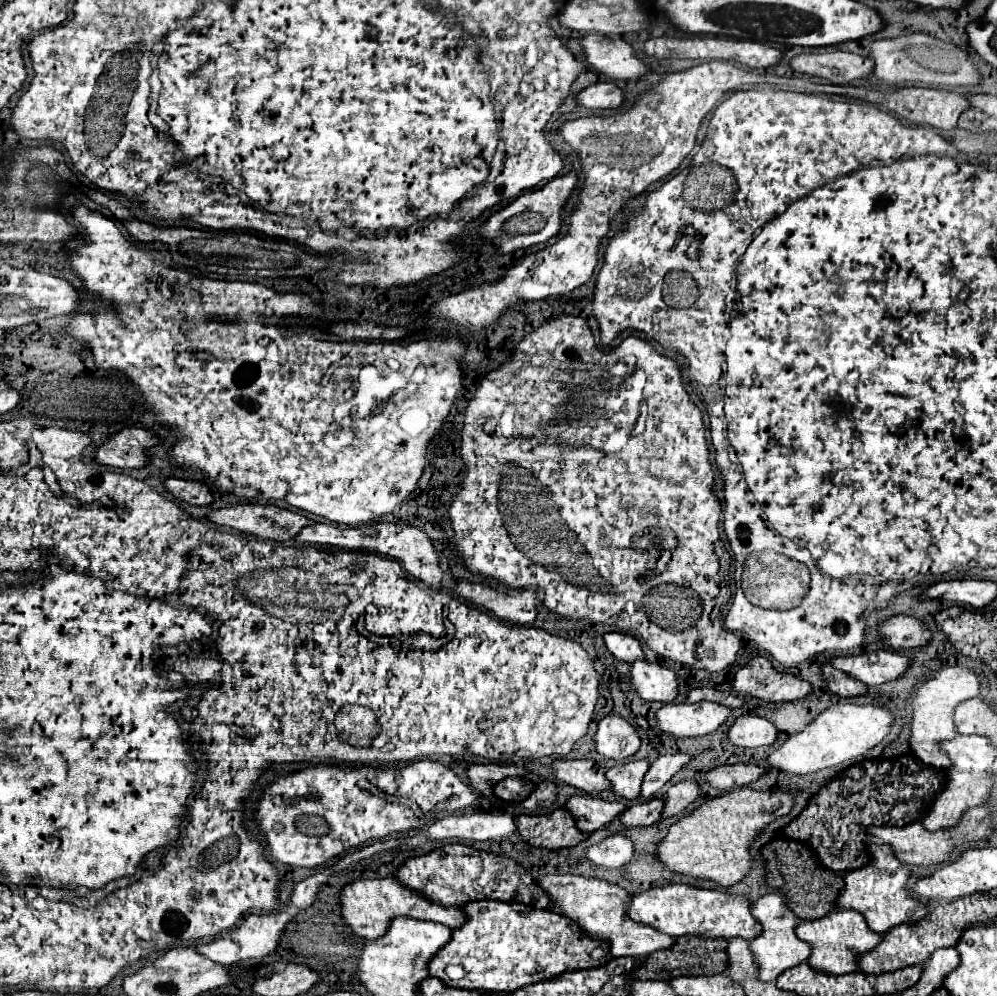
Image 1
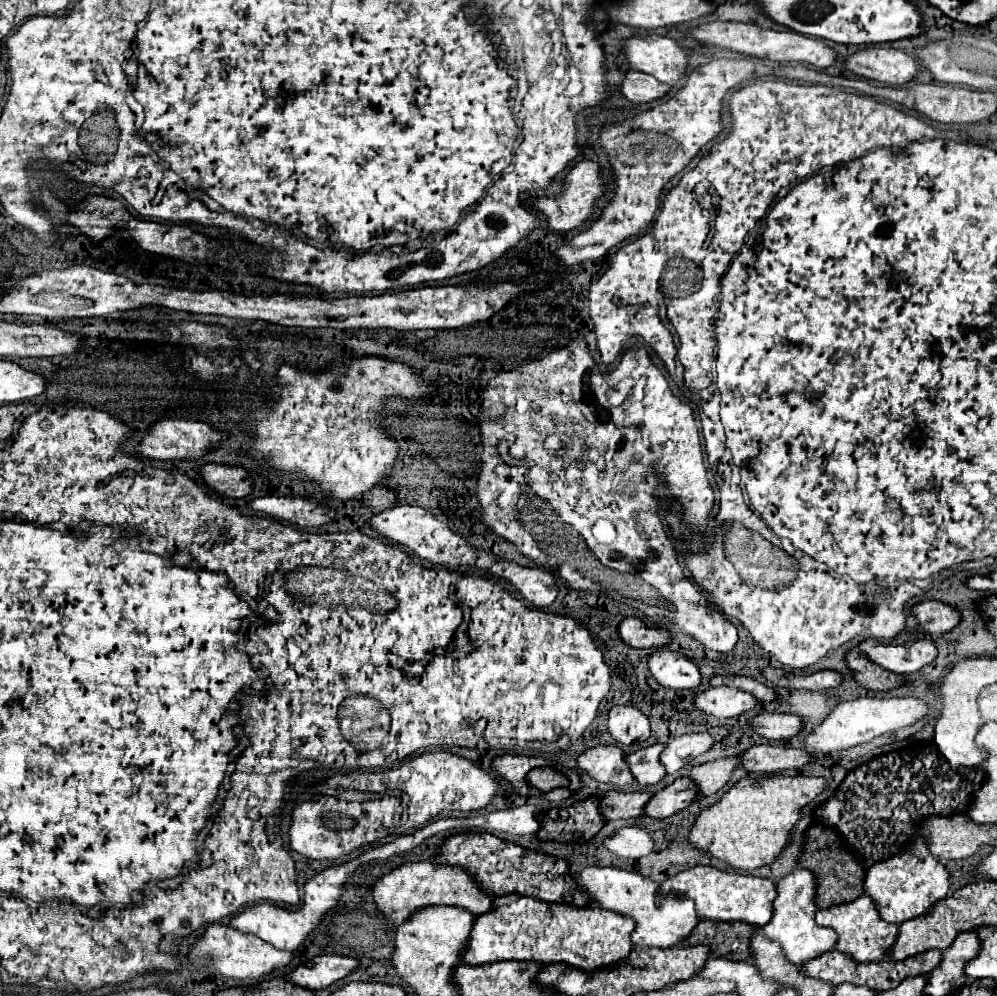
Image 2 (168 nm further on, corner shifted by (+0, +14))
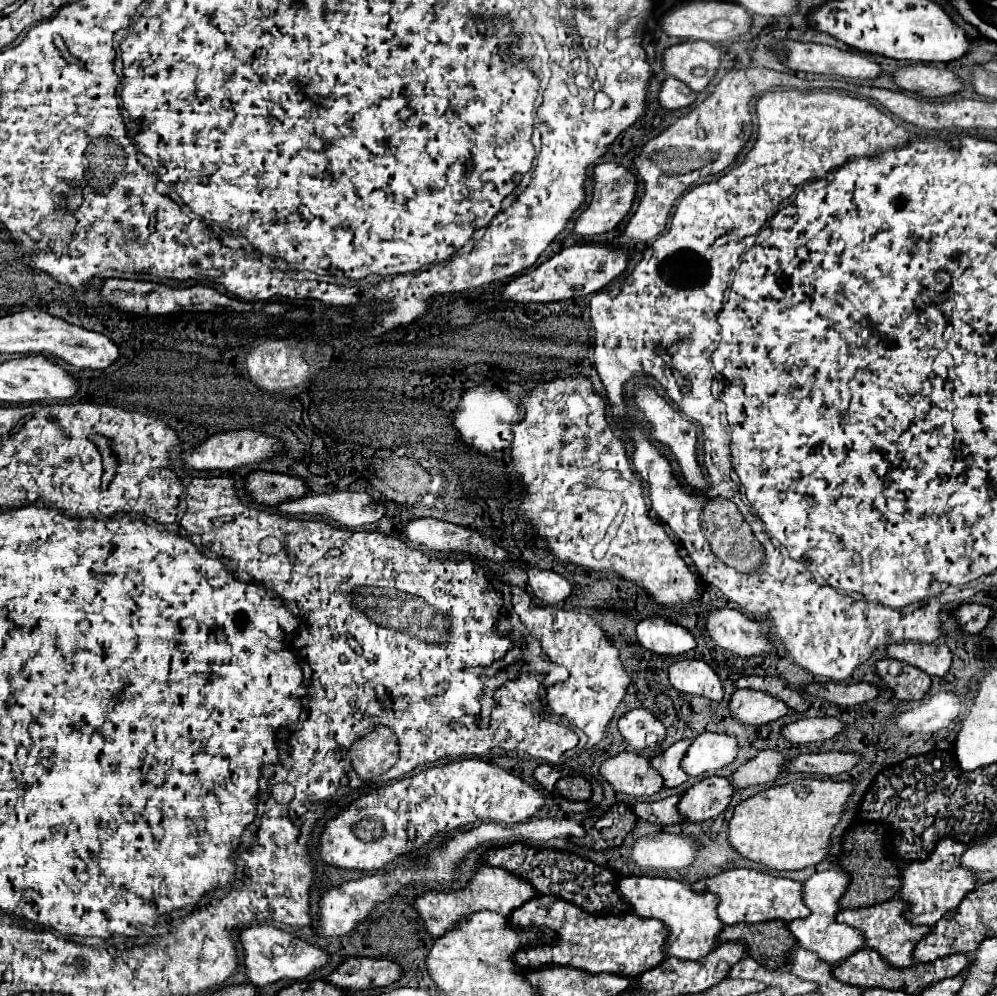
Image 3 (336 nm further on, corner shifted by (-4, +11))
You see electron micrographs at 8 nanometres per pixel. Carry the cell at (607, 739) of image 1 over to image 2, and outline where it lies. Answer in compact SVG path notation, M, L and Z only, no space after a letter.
M615 705L609 711L609 733L621 745L643 743L649 733L649 719L635 707Z

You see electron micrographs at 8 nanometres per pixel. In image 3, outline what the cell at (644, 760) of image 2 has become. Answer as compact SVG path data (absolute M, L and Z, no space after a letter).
M681 740L673 746L669 746L663 754L651 758L649 762L653 764L653 768L657 768L663 774L665 786L673 788L673 786L681 786L689 776L681 770L681 760L685 756L685 752L689 750L691 740Z

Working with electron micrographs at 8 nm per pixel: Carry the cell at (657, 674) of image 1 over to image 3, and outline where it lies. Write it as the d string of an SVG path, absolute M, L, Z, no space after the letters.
M679 660L669 668L671 684L685 694L701 694L709 700L723 700L723 686L717 672L703 660Z

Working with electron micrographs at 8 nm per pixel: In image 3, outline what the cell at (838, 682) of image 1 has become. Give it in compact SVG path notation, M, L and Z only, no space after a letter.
M893 658L881 660L877 674L899 700L921 700L931 688L931 678L923 670Z

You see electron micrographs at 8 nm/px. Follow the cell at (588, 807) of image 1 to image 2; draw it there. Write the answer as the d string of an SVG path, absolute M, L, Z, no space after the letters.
M607 791L599 797L599 813L607 819L631 819L637 815L643 815L643 805L649 801L649 793L633 791Z

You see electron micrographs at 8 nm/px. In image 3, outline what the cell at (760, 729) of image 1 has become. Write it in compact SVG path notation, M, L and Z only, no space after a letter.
M825 716L825 718L805 718L797 720L783 728L783 736L793 744L807 744L807 742L823 742L839 736L845 730L845 724L839 718Z

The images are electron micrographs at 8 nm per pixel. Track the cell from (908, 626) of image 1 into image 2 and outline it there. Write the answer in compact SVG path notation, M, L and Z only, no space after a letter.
M923 601L915 603L911 607L911 613L915 615L917 623L927 635L941 635L951 631L959 623L959 613L939 601Z

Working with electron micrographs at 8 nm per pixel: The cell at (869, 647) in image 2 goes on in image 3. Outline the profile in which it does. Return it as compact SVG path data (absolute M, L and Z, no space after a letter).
M891 644L887 646L887 656L895 660L903 660L907 664L915 664L923 668L929 676L945 676L951 668L953 654L945 644Z

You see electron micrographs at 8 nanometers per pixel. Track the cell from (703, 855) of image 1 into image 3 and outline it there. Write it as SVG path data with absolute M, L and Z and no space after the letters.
M801 780L801 784L811 788L809 798L805 800L799 800L795 796L793 784L783 784L755 794L735 808L735 816L729 822L729 842L741 856L761 862L773 870L803 870L825 860L831 848L831 832L847 808L847 800L853 794L853 784L837 780Z

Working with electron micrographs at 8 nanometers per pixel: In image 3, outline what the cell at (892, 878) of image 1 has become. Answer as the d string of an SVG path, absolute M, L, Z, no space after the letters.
M947 836L937 842L935 850L929 854L927 860L911 862L901 870L903 888L899 894L901 894L901 900L911 904L911 908L905 912L911 924L935 926L941 920L941 916L957 908L961 900L977 888L977 874L961 864L961 856L965 850L967 850L967 844Z

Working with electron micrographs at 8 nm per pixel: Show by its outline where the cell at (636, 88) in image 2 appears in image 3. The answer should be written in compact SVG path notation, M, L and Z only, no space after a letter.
M669 76L663 86L661 86L661 92L659 92L659 102L663 108L667 110L677 110L677 108L685 108L685 106L691 106L695 102L697 94L681 80Z

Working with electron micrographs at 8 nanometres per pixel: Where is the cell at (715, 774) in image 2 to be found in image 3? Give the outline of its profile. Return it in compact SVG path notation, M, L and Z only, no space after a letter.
M761 750L747 764L739 766L739 770L729 780L735 788L745 788L751 784L769 784L783 774L787 762L789 758L777 750Z

